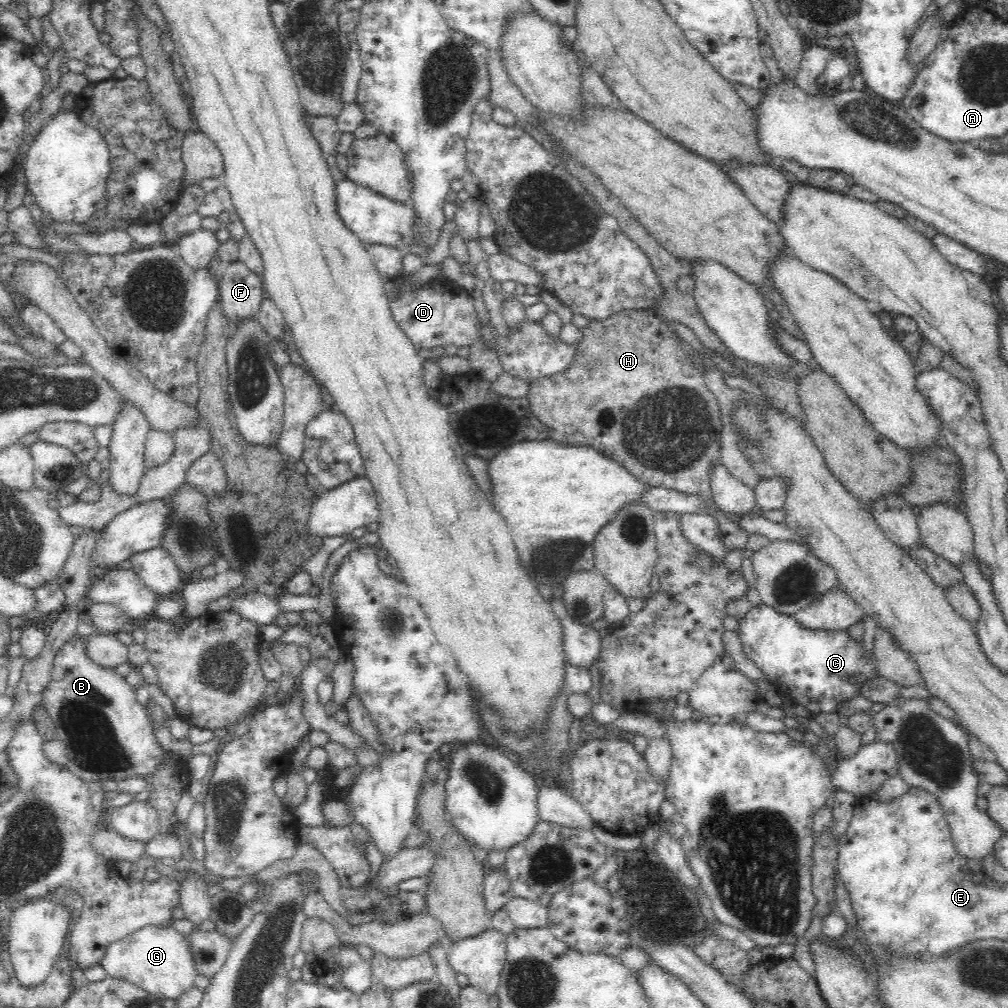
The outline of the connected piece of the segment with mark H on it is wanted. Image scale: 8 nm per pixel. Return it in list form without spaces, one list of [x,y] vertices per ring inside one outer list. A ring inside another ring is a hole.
[[[628,309],[603,320],[590,319],[588,325],[584,329],[580,329],[580,331],[582,332],[582,340],[570,345],[577,348],[577,354],[574,356],[574,360],[572,360],[572,365],[567,367],[563,372],[540,378],[530,384],[526,397],[532,414],[534,414],[542,424],[548,426],[550,438],[556,440],[556,442],[564,442],[572,445],[587,445],[588,447],[594,448],[600,453],[614,458],[616,462],[619,462],[624,468],[627,468],[638,480],[652,487],[662,486],[672,488],[672,490],[677,490],[678,492],[685,492],[686,494],[697,494],[703,502],[707,502],[709,514],[718,521],[723,543],[727,550],[730,550],[730,548],[742,548],[742,550],[744,550],[746,540],[748,540],[748,533],[740,529],[736,523],[732,523],[732,521],[726,519],[726,515],[716,506],[712,498],[712,493],[710,493],[708,474],[710,474],[710,468],[720,462],[720,457],[718,457],[720,456],[720,430],[722,428],[720,407],[718,407],[718,401],[716,401],[712,392],[705,386],[701,372],[694,368],[688,355],[681,348],[679,344],[679,340],[681,339],[674,328],[670,326],[664,317],[656,315],[652,310]]]

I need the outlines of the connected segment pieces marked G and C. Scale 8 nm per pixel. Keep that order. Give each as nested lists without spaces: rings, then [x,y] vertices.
[[[149,925],[136,930],[136,932],[132,932],[132,934],[124,939],[109,944],[100,965],[108,975],[114,978],[127,980],[150,994],[172,1000],[176,1000],[184,992],[196,987],[195,978],[199,973],[196,970],[190,950],[189,936],[177,932],[170,925],[164,927],[162,925]]]
[[[760,603],[747,611],[744,618],[739,618],[737,629],[742,648],[746,656],[753,660],[756,666],[764,672],[767,680],[771,681],[780,692],[788,694],[795,705],[802,705],[814,715],[837,712],[842,702],[861,695],[861,688],[867,680],[877,677],[875,657],[867,653],[864,641],[851,637],[846,630],[820,630],[806,628],[793,615],[776,612],[776,609]]]

